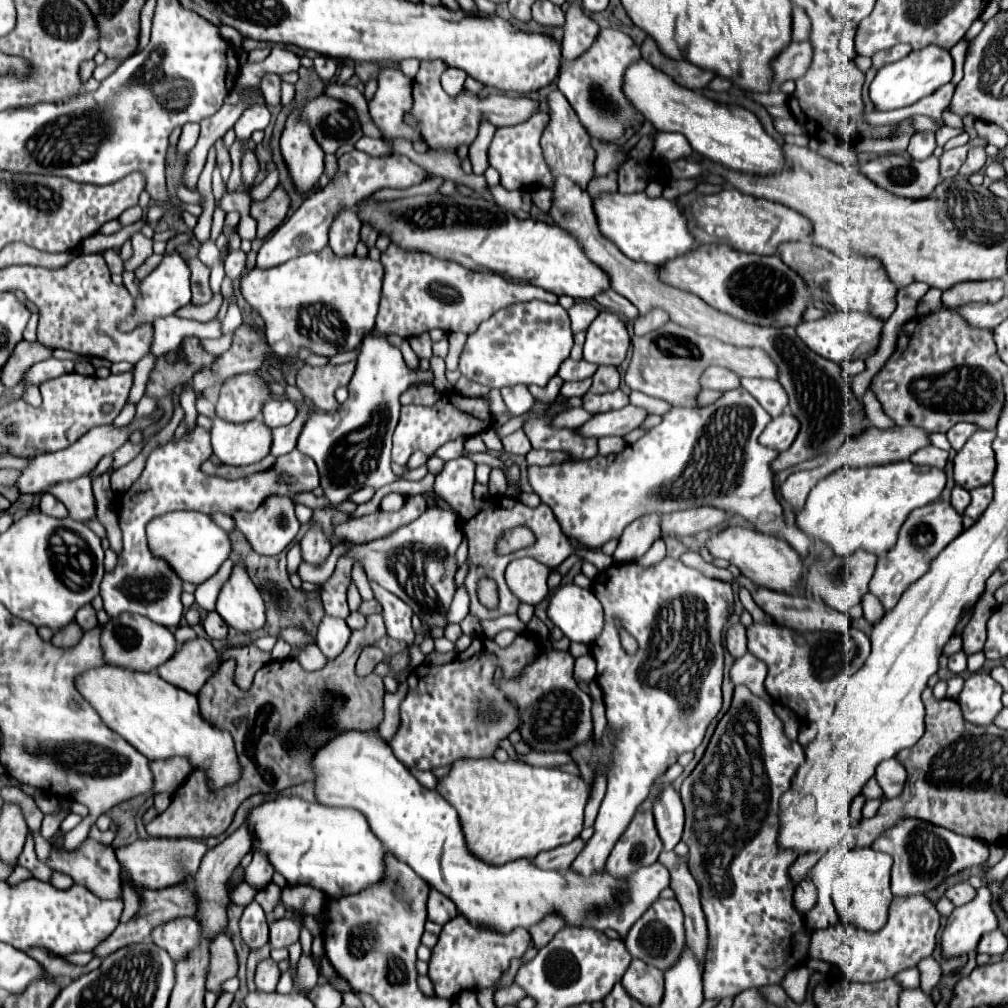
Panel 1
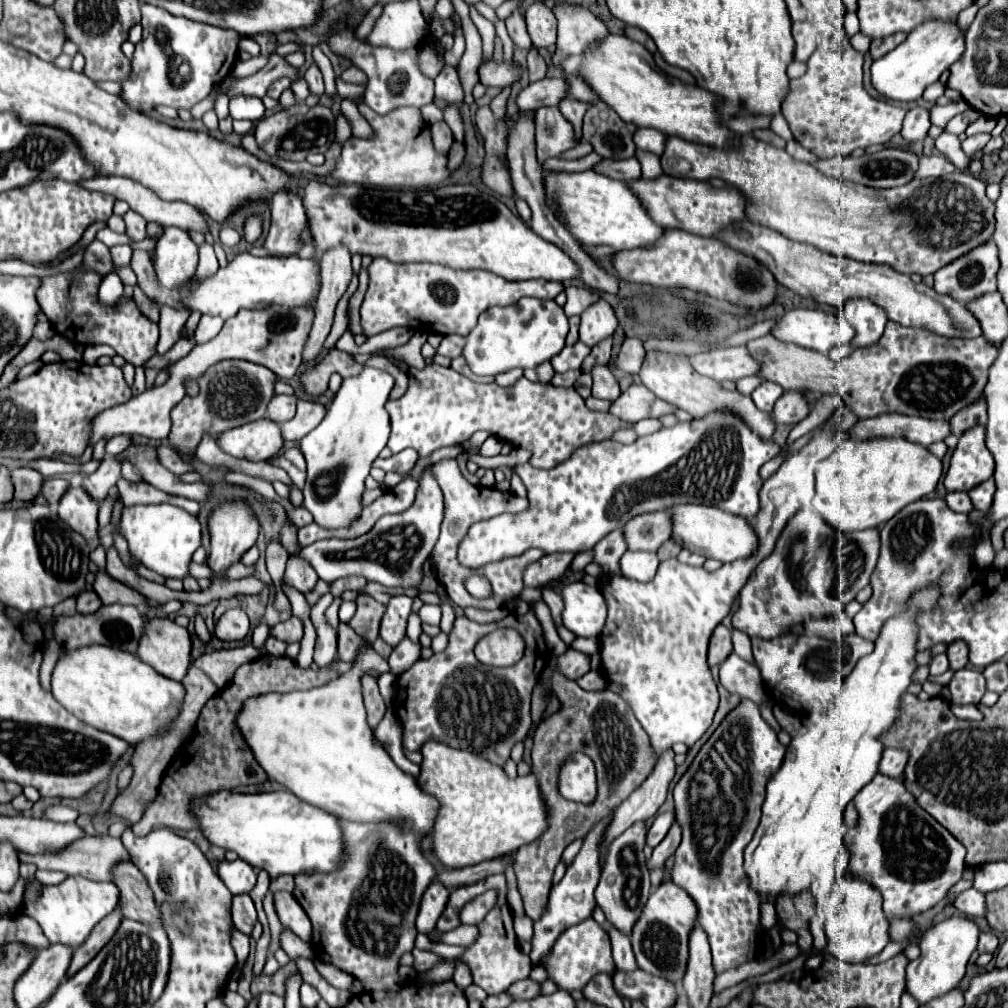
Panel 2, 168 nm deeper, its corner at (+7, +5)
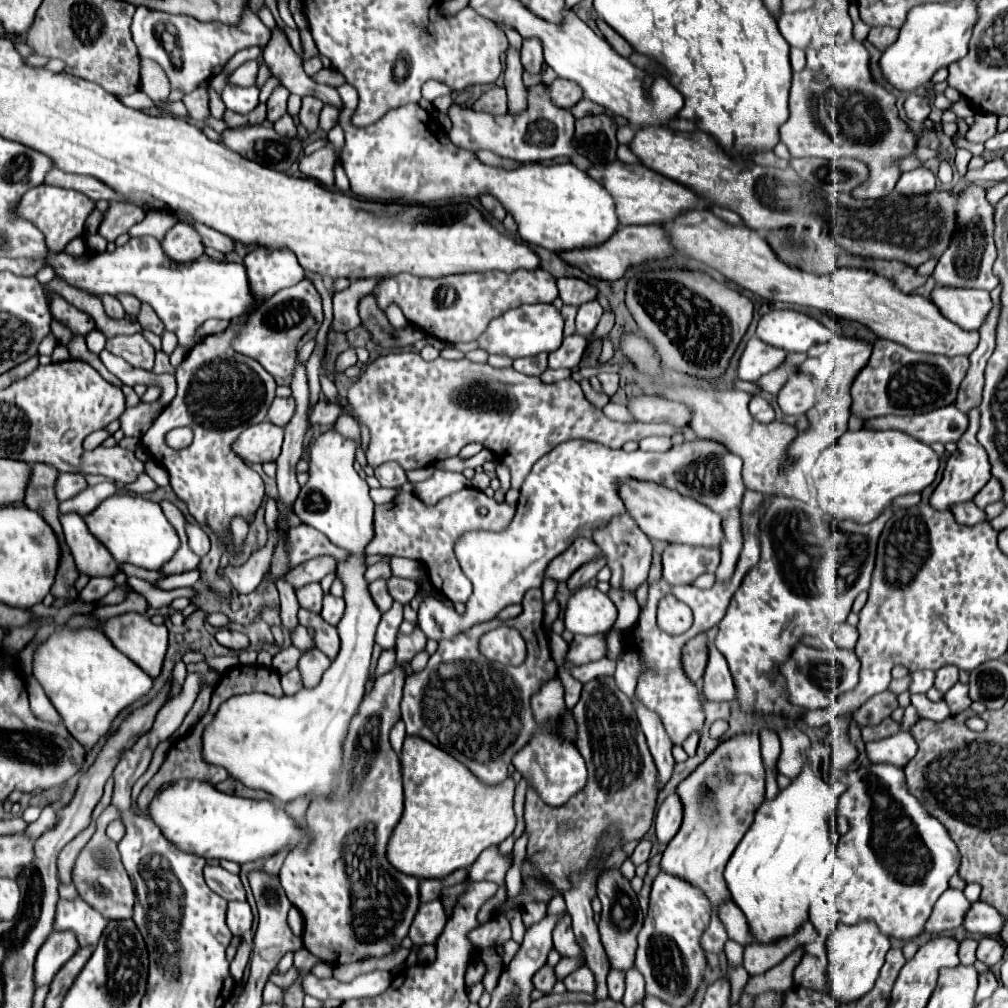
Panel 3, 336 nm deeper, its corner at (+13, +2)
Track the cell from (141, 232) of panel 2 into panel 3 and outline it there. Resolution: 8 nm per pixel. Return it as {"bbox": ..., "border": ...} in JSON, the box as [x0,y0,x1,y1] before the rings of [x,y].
{"bbox":[98,202,144,242],"border":[[[108,202],[108,210],[104,212],[102,224],[98,228],[98,234],[104,236],[108,242],[114,242],[120,234],[128,232],[130,226],[138,224],[144,220],[144,210],[140,210],[134,204],[124,204],[124,202]]]}

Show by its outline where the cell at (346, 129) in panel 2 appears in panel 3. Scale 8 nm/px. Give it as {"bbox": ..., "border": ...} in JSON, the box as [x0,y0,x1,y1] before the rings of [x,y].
{"bbox":[298,144,336,188],"border":[[[328,144],[322,150],[316,150],[308,156],[302,156],[298,162],[298,168],[308,178],[320,182],[322,186],[332,188],[334,186],[334,160],[336,160],[334,146]]]}

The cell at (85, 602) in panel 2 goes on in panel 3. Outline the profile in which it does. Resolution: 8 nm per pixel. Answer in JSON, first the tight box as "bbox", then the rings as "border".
{"bbox":[80,578,116,602],"border":[[[90,578],[86,588],[80,592],[80,598],[84,602],[96,602],[96,600],[104,598],[114,588],[116,588],[116,582],[112,578]]]}

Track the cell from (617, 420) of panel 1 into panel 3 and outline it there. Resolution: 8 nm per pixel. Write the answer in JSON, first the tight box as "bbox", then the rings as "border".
{"bbox":[630,396,692,426],"border":[[[636,396],[630,400],[630,412],[638,422],[668,422],[674,426],[688,426],[692,410],[684,402],[672,402],[666,398]]]}

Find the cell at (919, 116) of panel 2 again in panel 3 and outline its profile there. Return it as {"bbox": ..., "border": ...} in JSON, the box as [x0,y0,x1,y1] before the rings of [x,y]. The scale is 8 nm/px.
{"bbox":[904,92,930,120],"border":[[[912,92],[904,102],[904,110],[910,120],[926,120],[930,114],[930,98],[924,92]]]}

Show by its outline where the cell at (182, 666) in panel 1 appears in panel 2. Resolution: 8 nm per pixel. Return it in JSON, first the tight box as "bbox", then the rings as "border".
{"bbox":[138,617,192,681],"border":[[[168,617],[152,619],[140,641],[138,657],[160,675],[182,681],[192,661],[192,635]]]}

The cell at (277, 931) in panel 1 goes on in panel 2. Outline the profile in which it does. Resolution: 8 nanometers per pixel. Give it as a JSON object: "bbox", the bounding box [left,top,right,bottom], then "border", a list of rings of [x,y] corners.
{"bbox":[280,929,312,959],"border":[[[282,929],[280,933],[280,947],[290,955],[290,959],[294,957],[308,957],[312,959],[312,947],[308,943],[304,943],[298,935],[294,935],[290,929]]]}

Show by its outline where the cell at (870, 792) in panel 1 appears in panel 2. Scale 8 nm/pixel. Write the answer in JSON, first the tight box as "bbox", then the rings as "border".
{"bbox":[846,773,966,919],"border":[[[876,773],[876,777],[856,793],[854,805],[860,819],[858,825],[846,833],[846,845],[850,849],[850,865],[846,871],[860,875],[882,893],[888,919],[914,917],[934,907],[962,879],[966,847],[918,807],[902,781]]]}

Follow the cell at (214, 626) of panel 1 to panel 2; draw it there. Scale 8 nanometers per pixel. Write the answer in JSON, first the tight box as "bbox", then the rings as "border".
{"bbox":[214,609,250,641],"border":[[[228,609],[214,625],[214,635],[222,641],[244,639],[250,629],[248,615],[242,609]]]}

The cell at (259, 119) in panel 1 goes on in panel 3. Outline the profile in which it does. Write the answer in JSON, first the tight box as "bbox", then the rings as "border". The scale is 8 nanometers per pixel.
{"bbox":[222,84,260,114],"border":[[[226,84],[222,90],[222,100],[224,100],[228,110],[248,114],[250,110],[256,108],[258,94],[260,94],[260,90],[256,86],[242,88],[242,86],[234,86],[234,84],[230,84],[230,86]]]}

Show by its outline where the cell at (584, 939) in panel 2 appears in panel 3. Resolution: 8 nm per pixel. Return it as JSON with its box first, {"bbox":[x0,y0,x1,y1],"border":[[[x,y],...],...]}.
{"bbox":[552,914,584,958],"border":[[[562,914],[562,918],[558,920],[554,932],[552,932],[552,938],[554,938],[554,948],[562,954],[562,956],[574,956],[574,958],[584,958],[582,954],[582,948],[576,944],[576,938],[574,938],[574,932],[570,930],[570,914]]]}

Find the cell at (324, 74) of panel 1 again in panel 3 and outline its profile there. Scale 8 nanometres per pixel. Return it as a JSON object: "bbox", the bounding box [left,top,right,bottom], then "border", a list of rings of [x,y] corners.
{"bbox":[300,96,324,136],"border":[[[306,96],[302,100],[302,110],[300,110],[300,124],[306,128],[308,136],[312,136],[318,130],[318,116],[322,110],[324,102],[320,102],[318,98],[310,98]]]}

